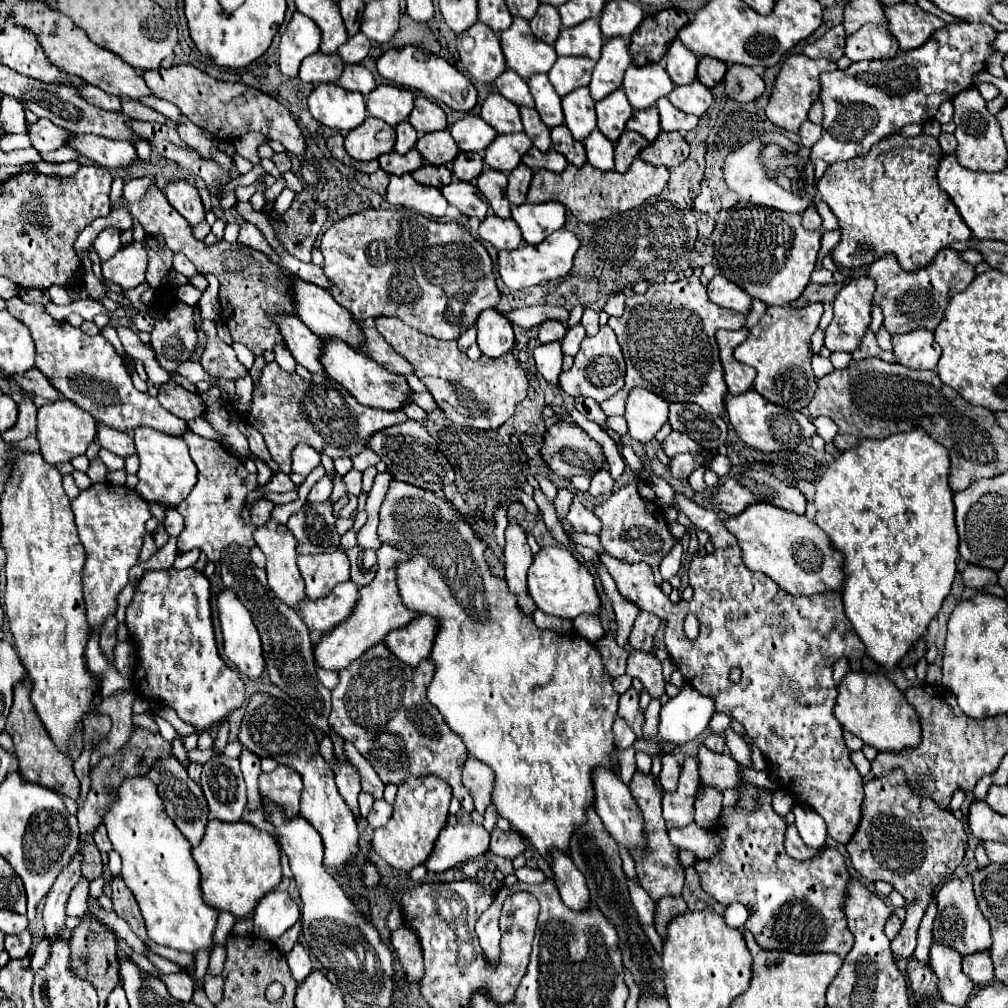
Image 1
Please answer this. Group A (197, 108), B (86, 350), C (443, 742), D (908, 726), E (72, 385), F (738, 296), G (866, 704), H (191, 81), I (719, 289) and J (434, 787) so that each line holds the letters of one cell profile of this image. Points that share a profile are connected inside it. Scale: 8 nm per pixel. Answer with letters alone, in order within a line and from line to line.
A H
B E
C
D G
F I
J

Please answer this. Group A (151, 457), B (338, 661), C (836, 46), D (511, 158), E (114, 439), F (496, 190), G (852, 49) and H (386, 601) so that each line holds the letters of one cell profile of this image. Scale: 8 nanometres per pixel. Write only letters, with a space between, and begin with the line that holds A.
A
B H
C
D
E
F
G

